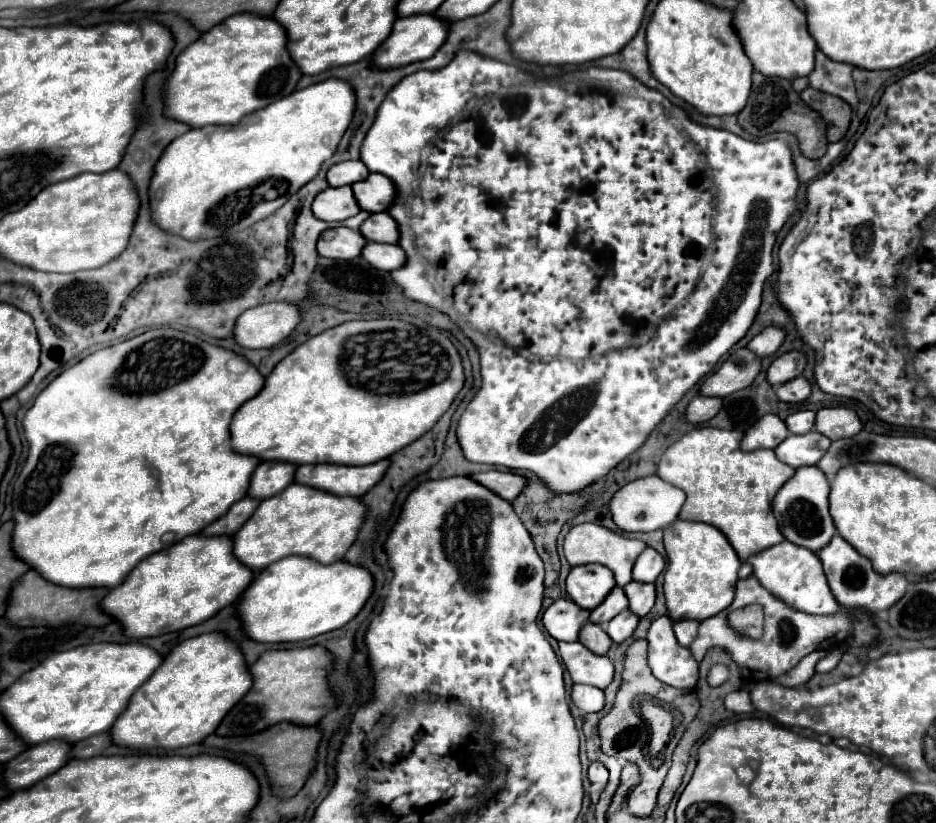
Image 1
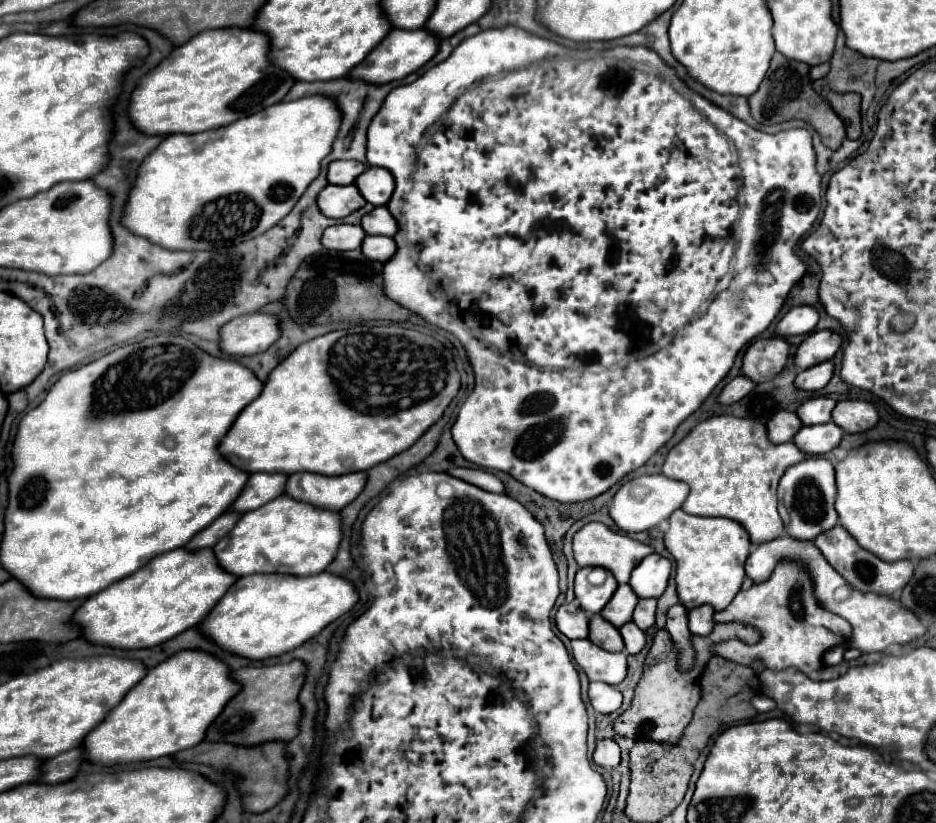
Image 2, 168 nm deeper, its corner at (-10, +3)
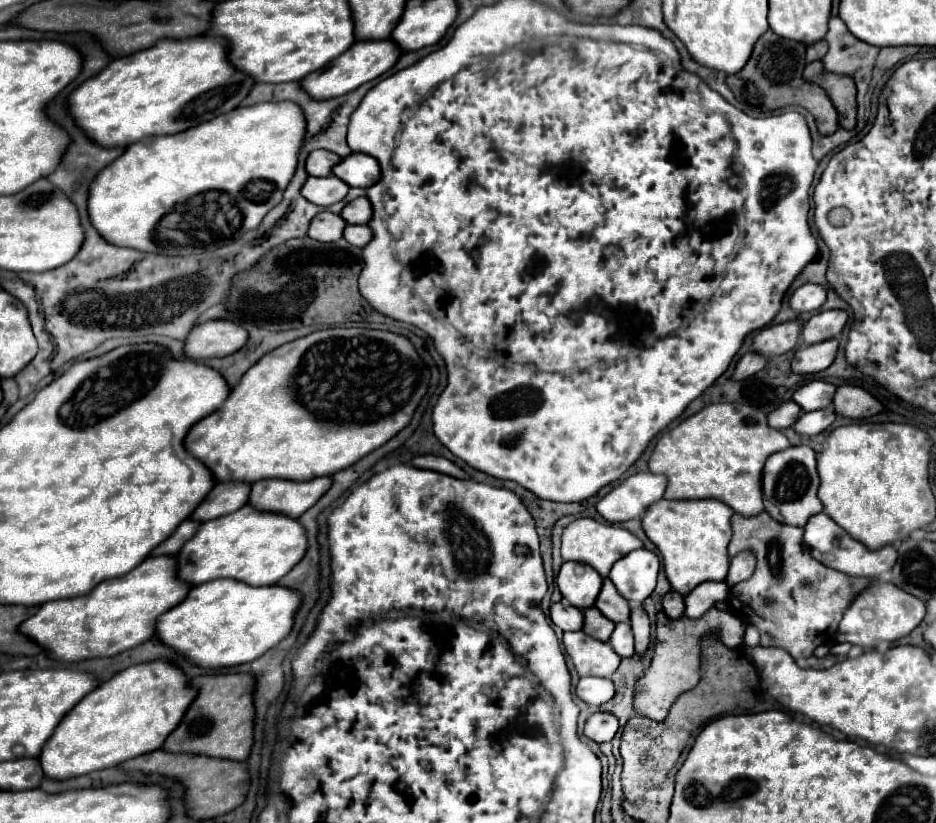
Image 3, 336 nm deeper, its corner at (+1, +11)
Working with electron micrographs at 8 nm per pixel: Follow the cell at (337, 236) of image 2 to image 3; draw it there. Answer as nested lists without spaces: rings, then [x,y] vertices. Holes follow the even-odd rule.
[[[322,211],[312,219],[308,235],[316,241],[330,243],[330,241],[342,239],[344,229],[346,229],[346,221],[342,221],[340,215],[334,215],[330,211]]]

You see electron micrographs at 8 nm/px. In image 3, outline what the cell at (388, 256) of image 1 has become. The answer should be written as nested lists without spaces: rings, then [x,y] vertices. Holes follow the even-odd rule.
[[[348,225],[344,231],[344,239],[354,247],[366,247],[374,239],[374,233],[368,225]]]

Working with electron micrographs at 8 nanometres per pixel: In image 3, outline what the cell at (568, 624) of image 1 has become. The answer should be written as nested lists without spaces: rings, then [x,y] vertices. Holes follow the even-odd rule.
[[[552,603],[550,605],[550,619],[562,631],[580,631],[582,629],[582,611],[570,603]]]

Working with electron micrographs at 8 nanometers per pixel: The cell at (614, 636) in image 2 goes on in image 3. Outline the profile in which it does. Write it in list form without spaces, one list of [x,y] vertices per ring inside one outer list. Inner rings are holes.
[[[588,607],[584,609],[584,629],[582,631],[598,641],[608,641],[614,631],[614,623],[610,623],[610,619],[606,619],[596,607]]]

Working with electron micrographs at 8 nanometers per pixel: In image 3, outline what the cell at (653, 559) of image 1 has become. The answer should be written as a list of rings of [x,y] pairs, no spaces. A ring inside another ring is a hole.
[[[636,549],[614,563],[610,579],[618,593],[632,603],[642,603],[656,587],[660,559],[654,551]]]

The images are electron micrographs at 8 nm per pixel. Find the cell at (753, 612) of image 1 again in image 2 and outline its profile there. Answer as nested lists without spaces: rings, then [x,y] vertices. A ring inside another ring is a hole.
[[[717,623],[715,629],[711,631],[709,637],[699,637],[693,635],[693,649],[697,653],[695,665],[689,671],[681,671],[677,667],[677,655],[679,651],[673,647],[673,641],[667,633],[667,629],[657,631],[649,661],[645,661],[645,673],[637,685],[637,697],[633,697],[631,707],[617,717],[615,721],[615,731],[631,741],[641,741],[641,739],[651,739],[651,741],[665,741],[665,743],[677,743],[681,737],[685,725],[691,721],[693,709],[701,699],[701,687],[699,687],[699,677],[707,665],[707,661],[715,655],[713,647],[719,641],[729,641],[729,639],[739,639],[743,643],[757,643],[759,641],[759,631],[753,627],[745,627],[741,623]]]

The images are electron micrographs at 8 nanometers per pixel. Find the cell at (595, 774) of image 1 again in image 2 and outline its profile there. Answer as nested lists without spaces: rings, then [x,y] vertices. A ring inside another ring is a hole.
[[[597,739],[597,747],[595,747],[595,753],[593,753],[593,761],[597,765],[613,769],[621,761],[619,755],[621,755],[621,749],[619,749],[615,739]]]

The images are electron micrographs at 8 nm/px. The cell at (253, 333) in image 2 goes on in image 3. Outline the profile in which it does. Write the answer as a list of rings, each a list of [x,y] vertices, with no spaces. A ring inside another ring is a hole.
[[[212,319],[196,325],[186,337],[186,355],[194,361],[226,357],[240,351],[248,341],[248,331],[232,319]]]

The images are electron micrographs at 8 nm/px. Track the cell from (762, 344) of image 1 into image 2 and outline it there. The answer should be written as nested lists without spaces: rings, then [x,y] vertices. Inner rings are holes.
[[[799,305],[793,307],[777,325],[777,333],[781,337],[789,335],[801,335],[801,333],[811,333],[819,321],[819,311],[811,305]]]

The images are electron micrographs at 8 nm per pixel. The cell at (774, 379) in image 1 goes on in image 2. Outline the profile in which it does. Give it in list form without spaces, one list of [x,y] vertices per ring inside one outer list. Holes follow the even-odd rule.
[[[813,331],[807,335],[807,339],[799,345],[797,353],[795,353],[795,365],[801,369],[809,369],[821,361],[831,359],[839,347],[841,335],[835,331]]]

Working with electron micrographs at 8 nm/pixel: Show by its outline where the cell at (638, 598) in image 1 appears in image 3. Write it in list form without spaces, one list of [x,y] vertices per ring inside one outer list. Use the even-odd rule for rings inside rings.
[[[642,607],[632,609],[630,625],[634,631],[634,639],[636,639],[636,653],[646,651],[646,647],[650,643],[650,621],[648,621],[648,615]]]

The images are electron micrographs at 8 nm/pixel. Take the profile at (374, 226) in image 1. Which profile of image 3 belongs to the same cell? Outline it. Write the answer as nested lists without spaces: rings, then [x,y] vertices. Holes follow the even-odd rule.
[[[360,197],[360,199],[354,199],[352,203],[348,203],[344,209],[342,209],[342,219],[346,223],[354,223],[354,225],[366,225],[370,223],[372,219],[372,205],[368,201],[368,197]]]

